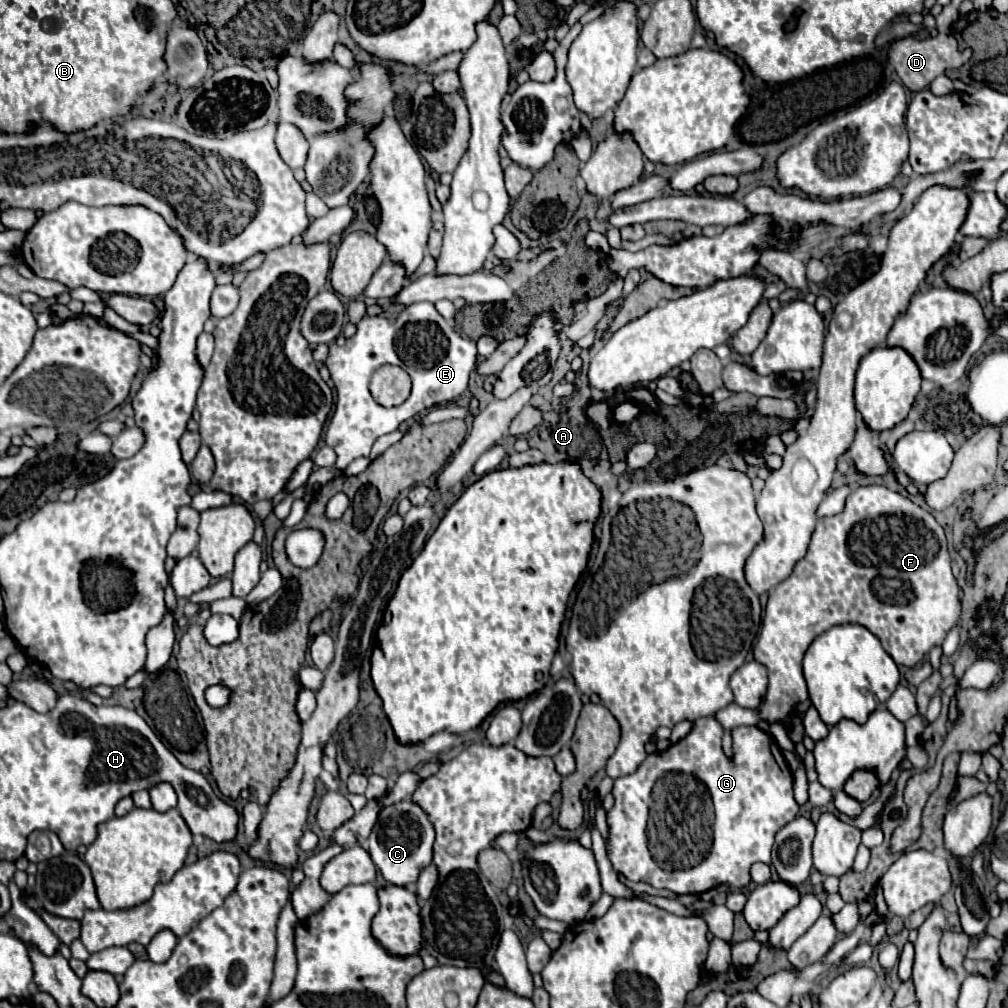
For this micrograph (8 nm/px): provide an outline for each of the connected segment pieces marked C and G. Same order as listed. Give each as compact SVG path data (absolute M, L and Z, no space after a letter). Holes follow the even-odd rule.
M400 800L392 806L384 806L378 814L378 822L368 838L370 856L382 876L396 886L406 886L418 880L418 874L432 864L432 844L434 844L434 826L428 820L428 814L412 800Z
M714 716L698 718L686 738L672 744L664 752L648 754L636 772L614 780L614 806L606 812L606 852L614 870L622 872L632 882L646 882L654 888L668 888L674 894L698 896L718 884L746 888L750 884L750 866L754 862L770 864L770 850L776 832L798 814L798 804L792 794L792 770L784 760L778 744L764 730L756 726L734 728L732 758L728 758L722 750L722 734L724 730L714 720ZM638 780L652 780L650 798L644 798L648 810L640 810L646 812L644 824L638 818Z

